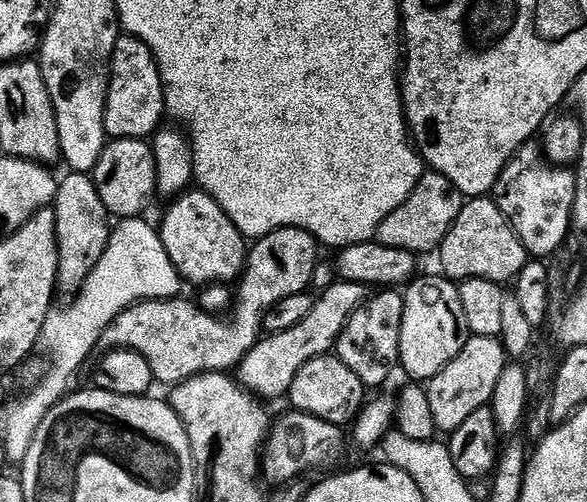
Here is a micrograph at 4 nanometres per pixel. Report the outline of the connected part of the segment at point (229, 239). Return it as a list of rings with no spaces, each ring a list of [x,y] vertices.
[[[204,191],[193,192],[182,193],[170,204],[173,206],[166,211],[165,222],[159,225],[163,247],[171,263],[186,282],[194,281],[197,287],[209,286],[214,282],[236,282],[242,276],[247,260],[246,238],[237,229],[237,224],[221,210],[221,204],[215,198]]]

